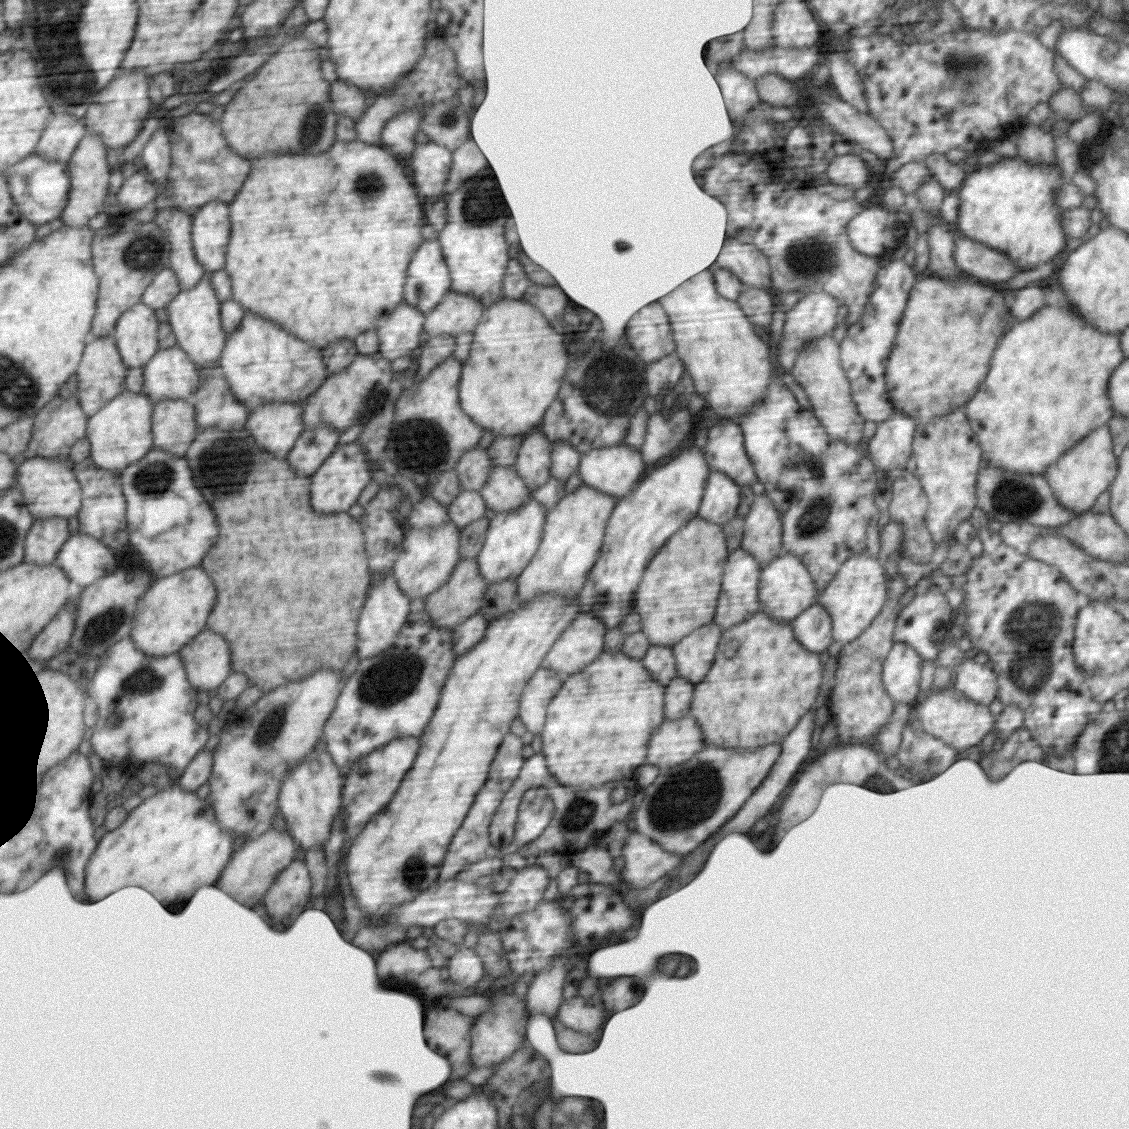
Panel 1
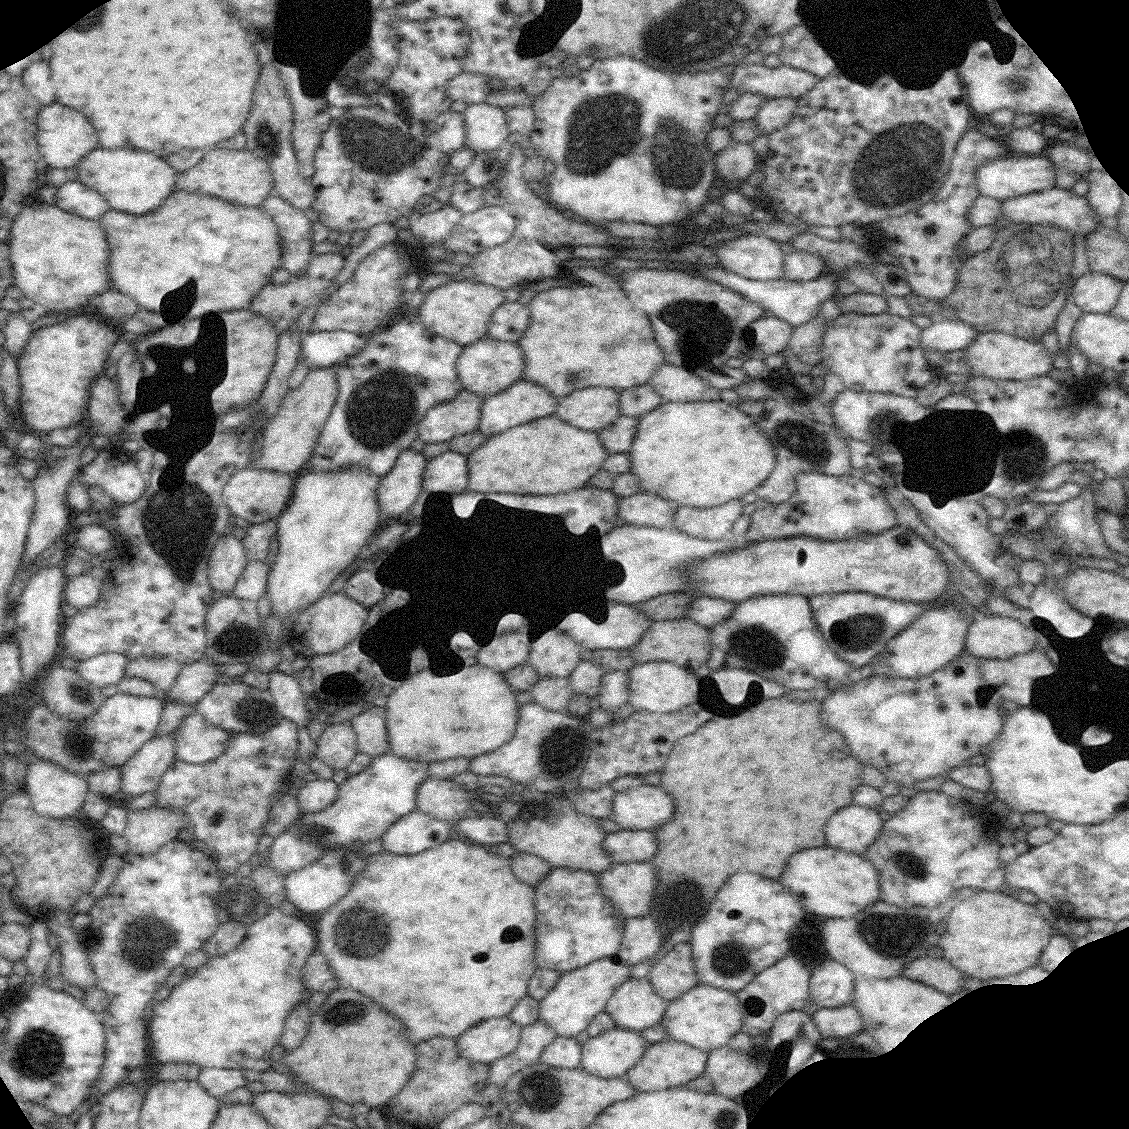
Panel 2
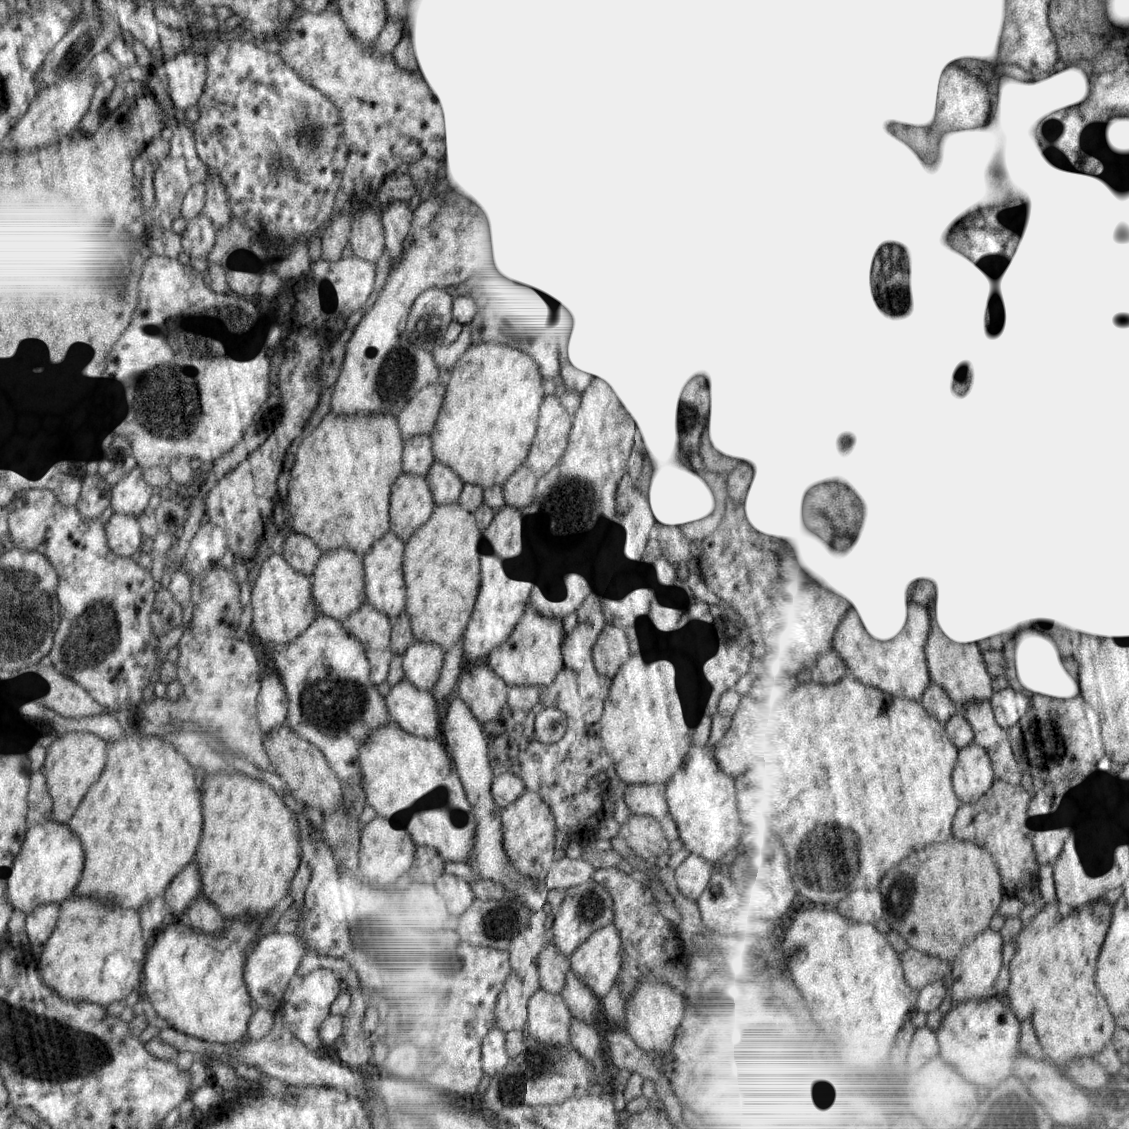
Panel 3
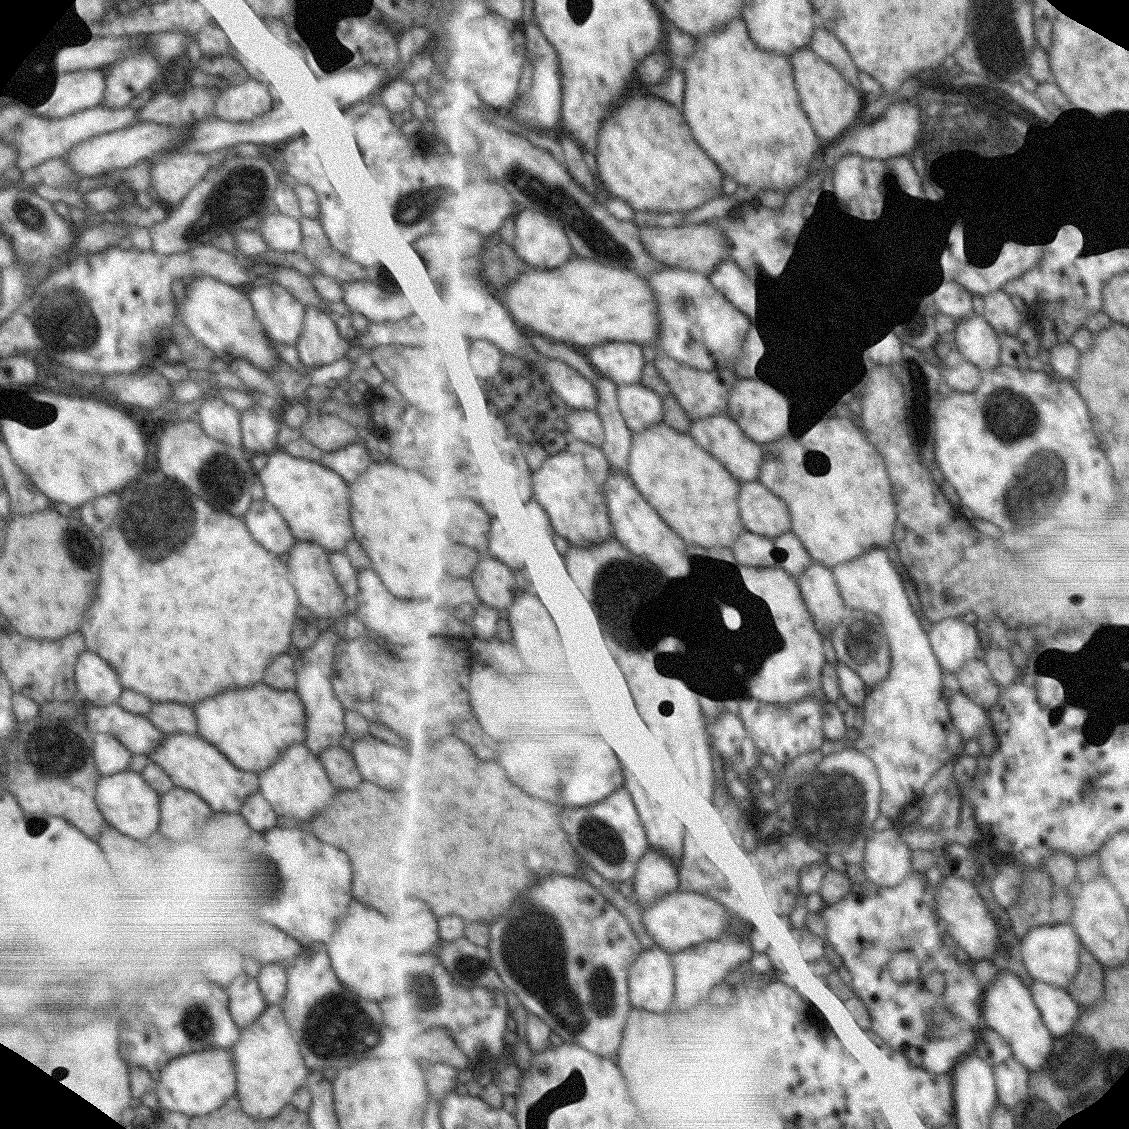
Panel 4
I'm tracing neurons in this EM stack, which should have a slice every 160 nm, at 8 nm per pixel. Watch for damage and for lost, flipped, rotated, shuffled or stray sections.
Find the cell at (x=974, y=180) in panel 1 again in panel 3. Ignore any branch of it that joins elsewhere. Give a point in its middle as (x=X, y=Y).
(x=196, y=979)

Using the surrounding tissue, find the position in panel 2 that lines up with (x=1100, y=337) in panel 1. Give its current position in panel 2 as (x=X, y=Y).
(x=98, y=240)

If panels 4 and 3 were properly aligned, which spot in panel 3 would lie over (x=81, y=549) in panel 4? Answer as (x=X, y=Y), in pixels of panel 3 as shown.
(x=899, y=879)

